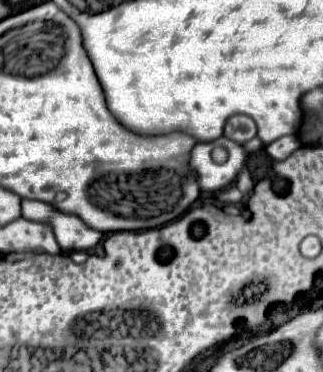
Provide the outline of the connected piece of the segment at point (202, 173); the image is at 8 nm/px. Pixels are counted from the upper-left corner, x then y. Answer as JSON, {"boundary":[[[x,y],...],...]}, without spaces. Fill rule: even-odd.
{"boundary":[[[221,137],[215,143],[197,143],[191,151],[189,165],[197,173],[201,191],[213,193],[231,185],[247,165],[247,159],[249,155],[241,143]]]}

